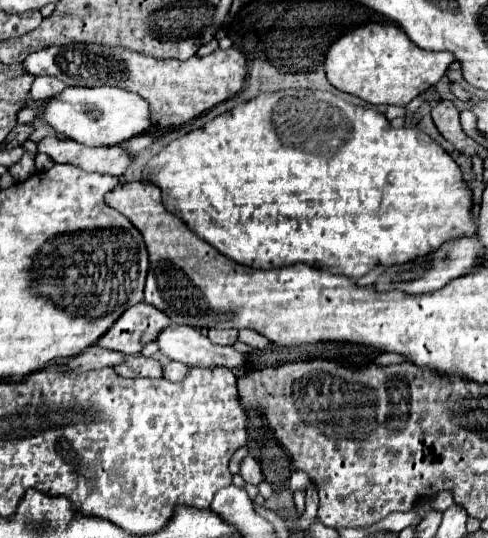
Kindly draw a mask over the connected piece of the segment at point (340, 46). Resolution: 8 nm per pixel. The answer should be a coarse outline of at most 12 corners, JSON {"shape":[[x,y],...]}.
{"shape":[[367,24],[329,48],[335,88],[405,106],[455,62],[393,24]]}

